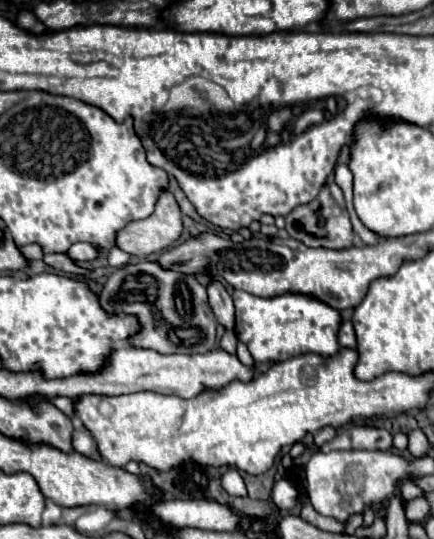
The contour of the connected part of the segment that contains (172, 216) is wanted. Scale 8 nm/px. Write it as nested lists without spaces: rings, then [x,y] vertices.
[[[163,191],[155,211],[147,219],[131,221],[125,229],[121,229],[115,237],[115,245],[129,255],[147,257],[175,243],[181,231],[183,223],[179,205],[169,191]]]

